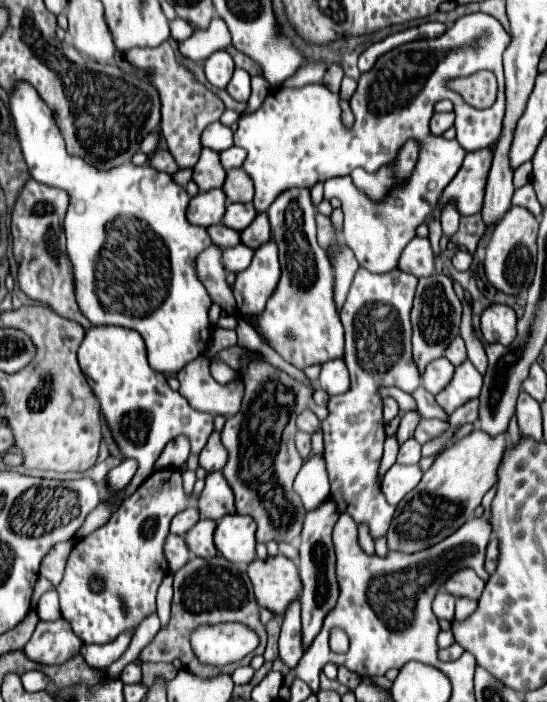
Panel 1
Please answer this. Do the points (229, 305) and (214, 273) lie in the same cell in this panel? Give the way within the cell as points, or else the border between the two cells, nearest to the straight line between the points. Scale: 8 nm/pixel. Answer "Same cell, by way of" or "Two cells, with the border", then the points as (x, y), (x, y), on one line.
Same cell, by way of (220, 289)

